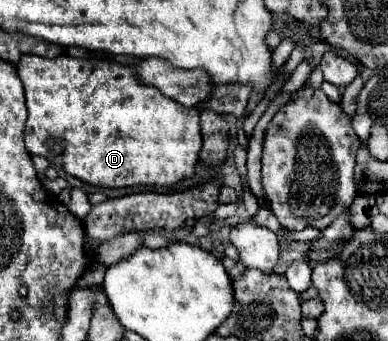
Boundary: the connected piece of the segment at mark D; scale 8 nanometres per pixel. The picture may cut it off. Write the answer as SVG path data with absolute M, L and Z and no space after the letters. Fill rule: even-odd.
M27 56L21 58L17 64L17 74L23 82L25 90L25 104L27 104L27 122L25 122L25 146L31 154L45 156L53 168L61 168L67 174L89 182L93 186L103 186L103 188L127 188L127 186L173 186L185 176L191 176L197 160L199 160L199 150L201 150L201 128L199 128L199 110L197 108L185 108L183 104L163 96L155 86L147 86L137 80L135 70L125 64L115 64L107 60L95 60L95 58L73 58L73 56L57 56L57 58L41 58L41 56Z

